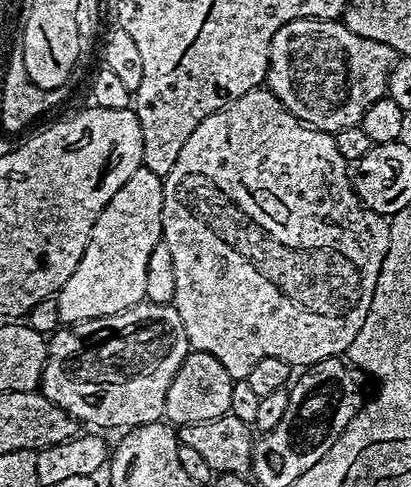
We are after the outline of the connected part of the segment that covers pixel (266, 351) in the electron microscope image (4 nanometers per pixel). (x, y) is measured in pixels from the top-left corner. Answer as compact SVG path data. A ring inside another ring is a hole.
M257 88L229 102L224 109L206 116L206 120L190 132L190 140L182 144L182 152L178 152L174 168L163 175L162 242L170 248L170 256L174 256L176 311L178 316L182 316L182 328L186 328L189 347L214 356L214 360L218 360L218 364L222 364L234 380L248 379L254 366L267 357L278 357L296 368L335 359L347 352L350 344L354 343L354 336L362 332L362 324L366 324L366 316L374 300L374 288L390 248L392 223L385 215L374 212L361 202L353 175L348 175L348 170L350 163L344 159L342 152L338 152L336 139L329 131L316 130L300 122L273 96L271 90Z

